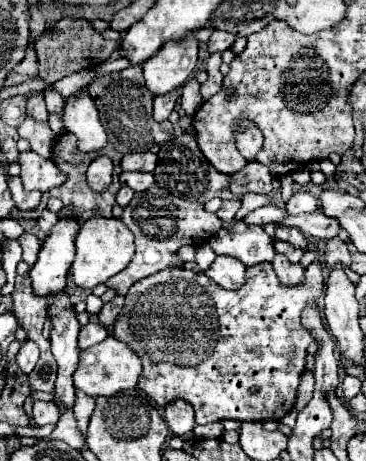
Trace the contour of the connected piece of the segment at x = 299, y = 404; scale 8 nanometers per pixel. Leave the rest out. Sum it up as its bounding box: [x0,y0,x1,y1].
[295,370,315,412]

